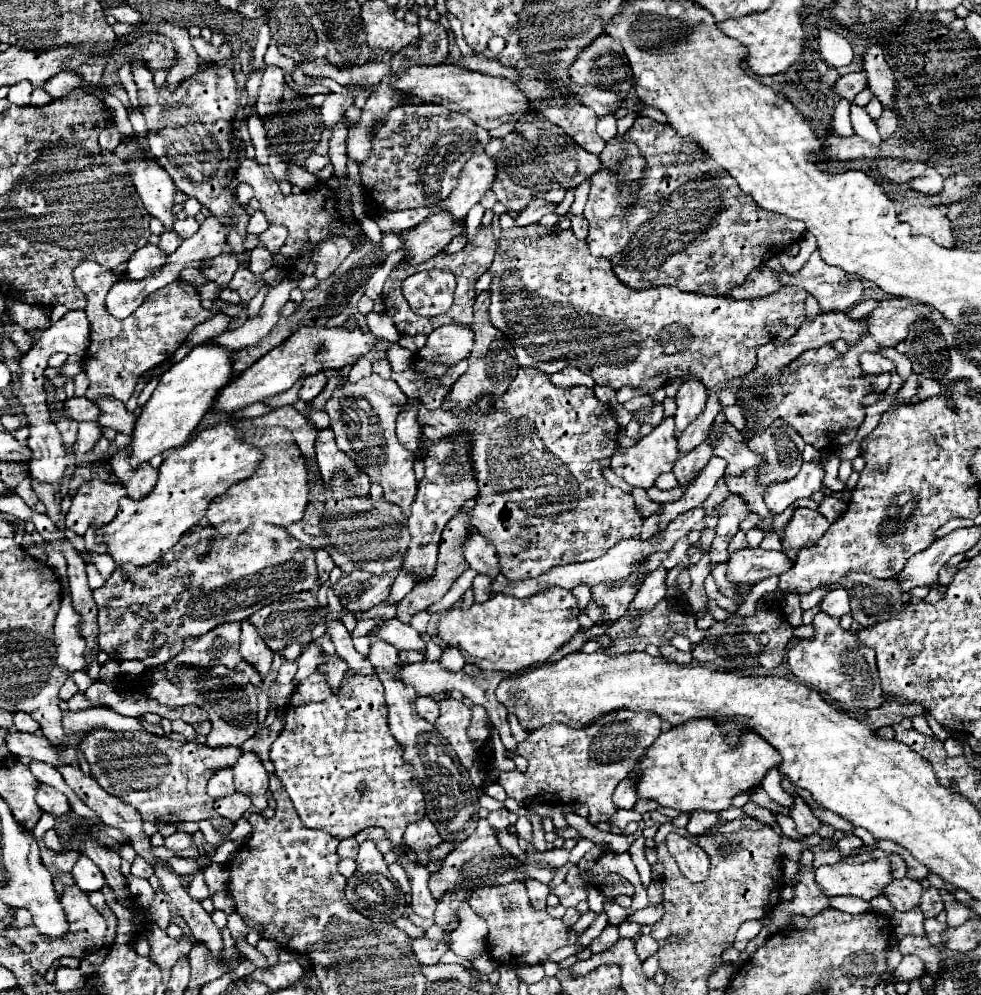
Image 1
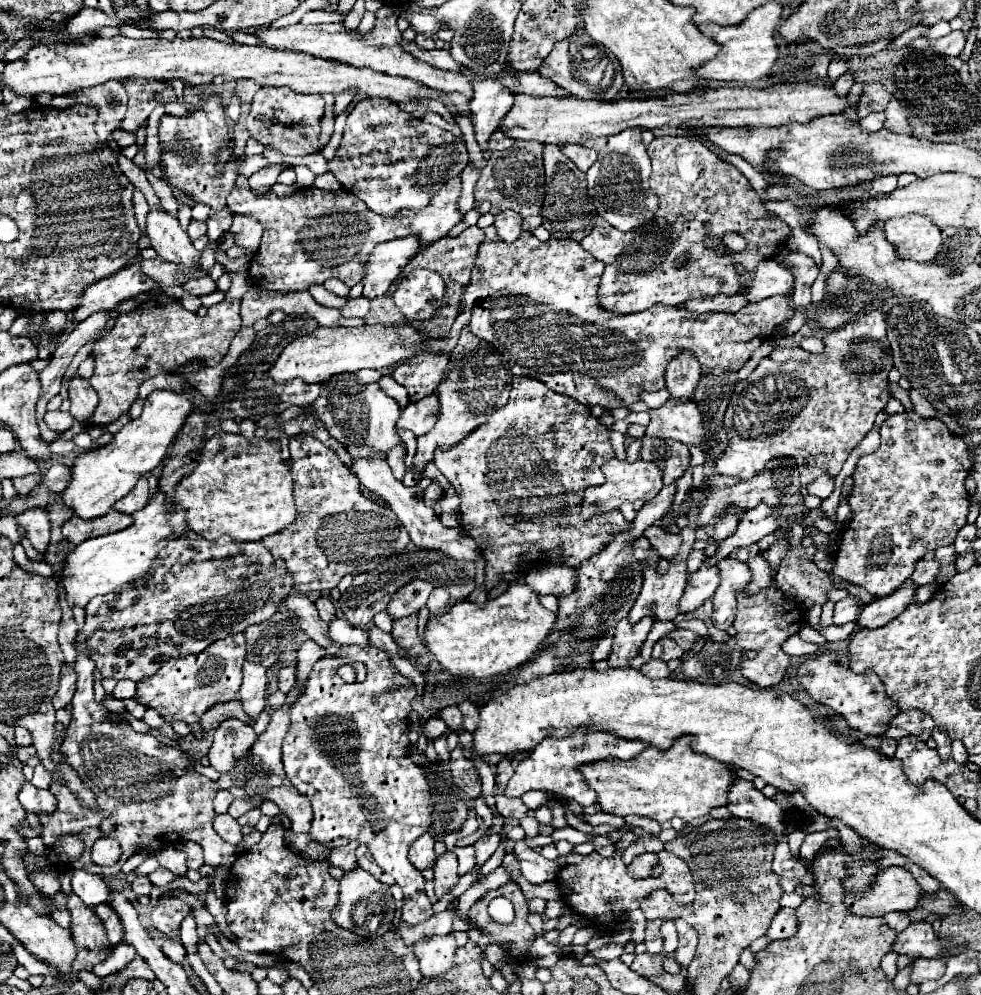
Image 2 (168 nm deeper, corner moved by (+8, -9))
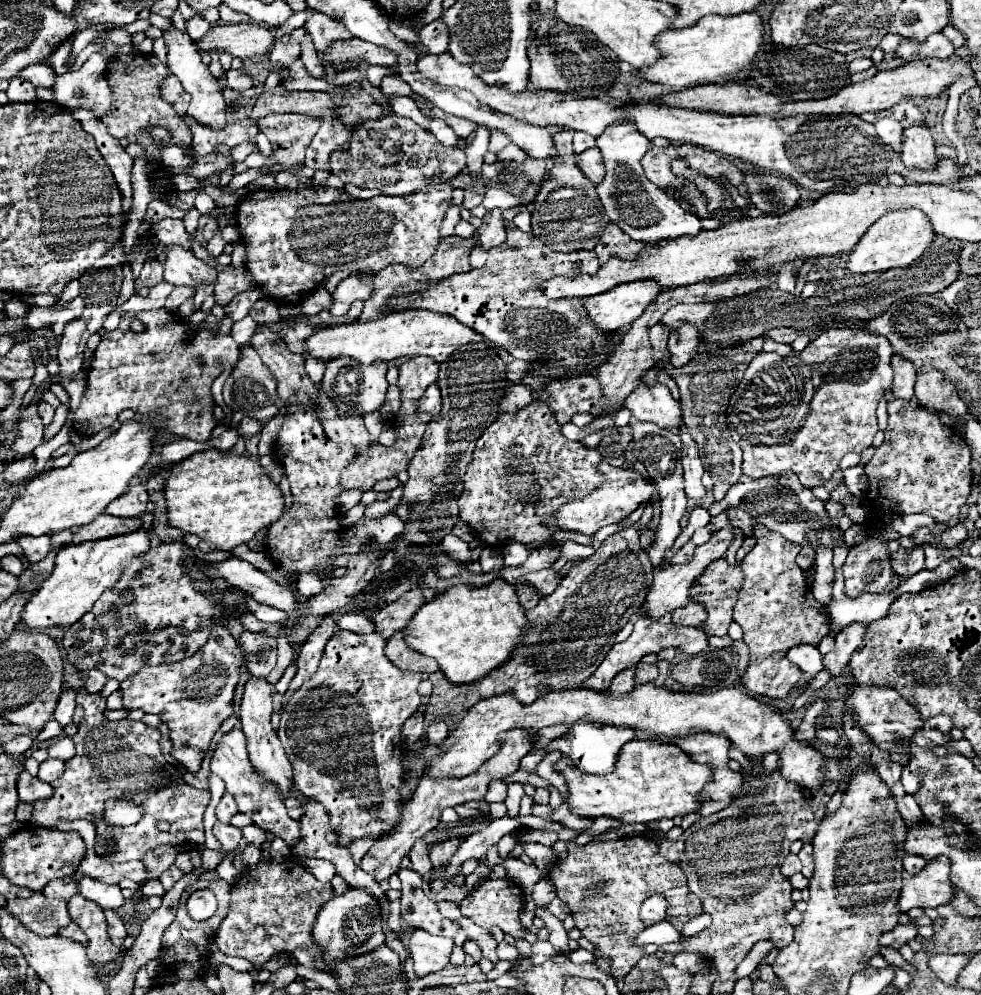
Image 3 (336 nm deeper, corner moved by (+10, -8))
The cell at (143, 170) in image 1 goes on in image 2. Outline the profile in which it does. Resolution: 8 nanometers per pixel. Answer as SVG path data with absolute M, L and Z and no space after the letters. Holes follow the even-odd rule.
M166 211L148 213L148 237L152 241L152 247L164 261L186 267L200 265L200 251L194 249L192 239L180 227L178 219L168 215Z

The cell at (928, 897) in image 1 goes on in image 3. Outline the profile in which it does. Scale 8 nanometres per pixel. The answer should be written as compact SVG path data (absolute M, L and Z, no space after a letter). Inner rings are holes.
M904 856L904 870L906 872L920 872L928 860L922 860L922 856Z

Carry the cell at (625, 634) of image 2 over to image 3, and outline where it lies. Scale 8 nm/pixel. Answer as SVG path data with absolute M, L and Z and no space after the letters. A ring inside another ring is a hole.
M628 666L622 672L618 672L612 678L610 684L610 692L630 692L630 688L634 686L634 676L636 676L636 666Z

